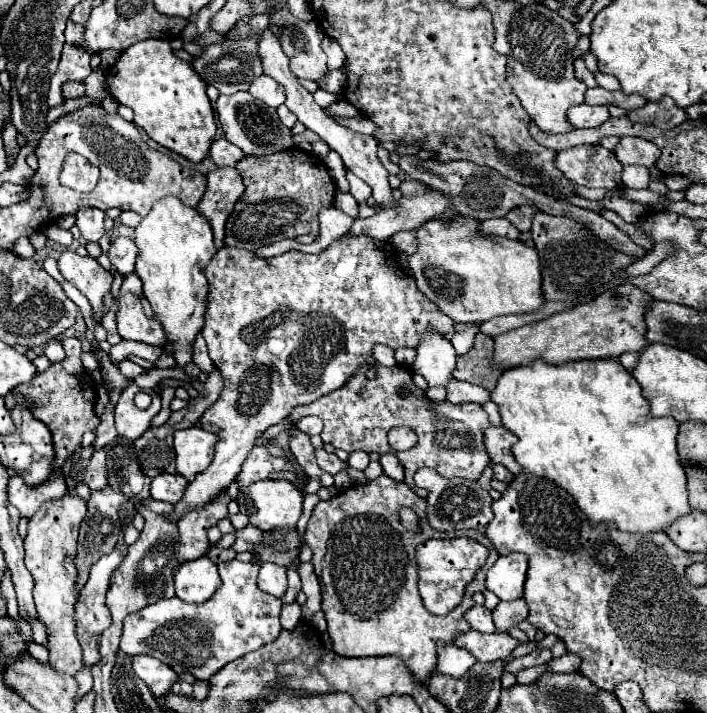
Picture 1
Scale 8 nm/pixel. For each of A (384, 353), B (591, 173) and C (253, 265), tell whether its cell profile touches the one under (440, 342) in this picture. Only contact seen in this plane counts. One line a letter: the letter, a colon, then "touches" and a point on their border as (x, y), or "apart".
A: apart
B: apart
C: touches (431, 330)

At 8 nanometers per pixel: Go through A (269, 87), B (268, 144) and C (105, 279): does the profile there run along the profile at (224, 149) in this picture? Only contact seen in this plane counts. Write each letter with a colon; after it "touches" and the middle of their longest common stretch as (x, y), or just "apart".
A: apart
B: touches (235, 145)
C: apart

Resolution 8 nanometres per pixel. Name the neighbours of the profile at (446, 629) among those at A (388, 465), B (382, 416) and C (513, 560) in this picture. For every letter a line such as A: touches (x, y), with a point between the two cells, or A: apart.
A: touches (391, 478)
B: touches (413, 490)
C: touches (487, 570)

